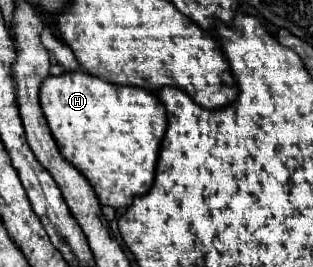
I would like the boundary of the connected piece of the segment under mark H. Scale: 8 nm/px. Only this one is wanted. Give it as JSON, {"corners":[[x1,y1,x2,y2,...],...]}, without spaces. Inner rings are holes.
{"corners":[[81,70,65,72,61,76,49,76,41,84,39,90,41,110,59,146,61,156,89,180,89,184,97,192,99,202,105,206,127,208,135,196,147,194,147,190,151,190,151,184,155,180,159,146,167,128,165,106,155,98,157,98,155,94,143,88,117,86]]}

